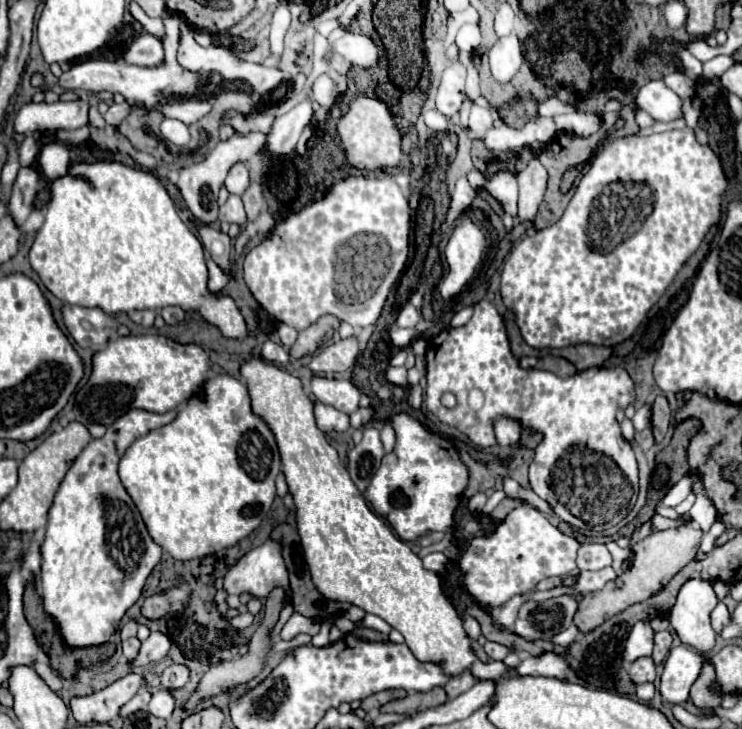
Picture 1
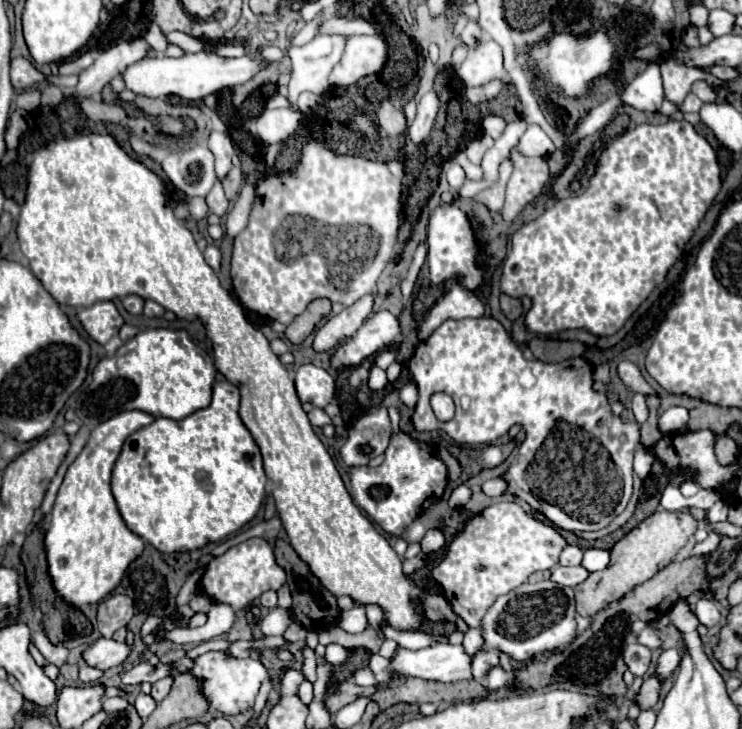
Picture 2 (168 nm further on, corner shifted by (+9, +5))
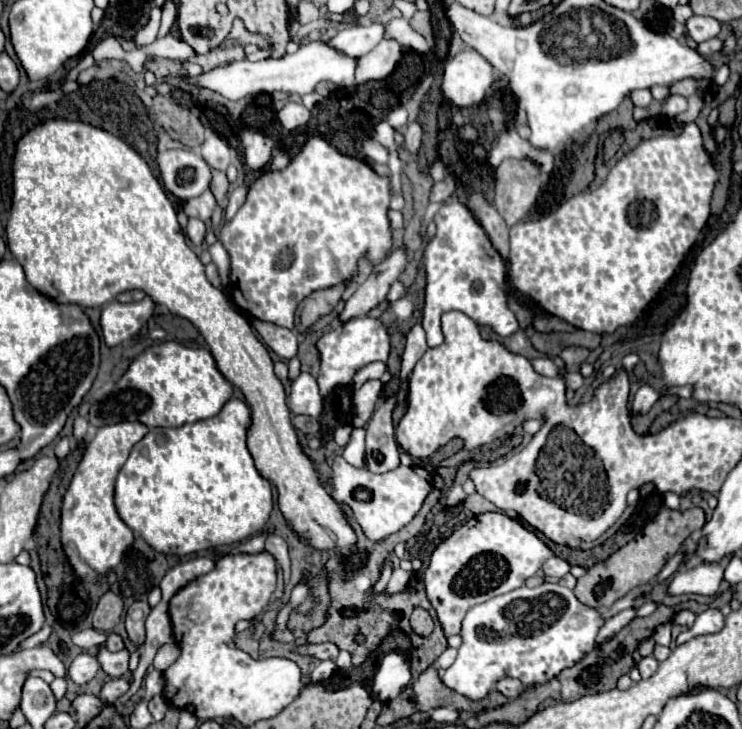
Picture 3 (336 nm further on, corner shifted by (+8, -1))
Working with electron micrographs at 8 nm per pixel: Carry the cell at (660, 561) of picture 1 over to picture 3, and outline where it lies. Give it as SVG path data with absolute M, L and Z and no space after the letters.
M695 506L689 508L685 512L681 510L669 510L663 508L645 528L643 532L633 538L631 542L627 542L623 548L619 548L615 554L611 554L607 560L597 562L595 566L591 566L579 580L575 586L575 596L593 608L607 608L611 606L615 600L619 600L621 596L625 596L627 592L631 592L631 588L647 584L649 580L653 580L659 570L665 566L665 562L677 554L679 546L683 544L683 540L687 536L691 536L693 532L701 530L705 524L705 512Z

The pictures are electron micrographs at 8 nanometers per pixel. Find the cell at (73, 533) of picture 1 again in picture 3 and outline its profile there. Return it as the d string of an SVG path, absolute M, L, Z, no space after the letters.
M119 422L111 426L101 426L95 438L87 444L85 454L73 474L73 480L63 496L61 508L61 544L63 550L85 582L97 582L123 558L123 552L133 544L131 528L119 518L113 504L115 478L125 464L131 448L149 432L141 422Z

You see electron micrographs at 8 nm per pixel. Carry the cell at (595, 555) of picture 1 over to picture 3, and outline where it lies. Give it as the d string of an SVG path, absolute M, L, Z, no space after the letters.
M551 556L551 558L547 558L547 562L543 562L543 572L545 572L545 576L561 578L561 576L565 576L565 574L569 572L569 568L571 568L571 566L569 566L565 560L557 558L557 556Z

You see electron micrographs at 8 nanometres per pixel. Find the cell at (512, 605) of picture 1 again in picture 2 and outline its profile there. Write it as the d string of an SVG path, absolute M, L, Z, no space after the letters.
M470 628L466 634L464 634L464 642L462 646L466 648L466 652L470 652L470 656L474 656L484 644L482 644L482 628Z

